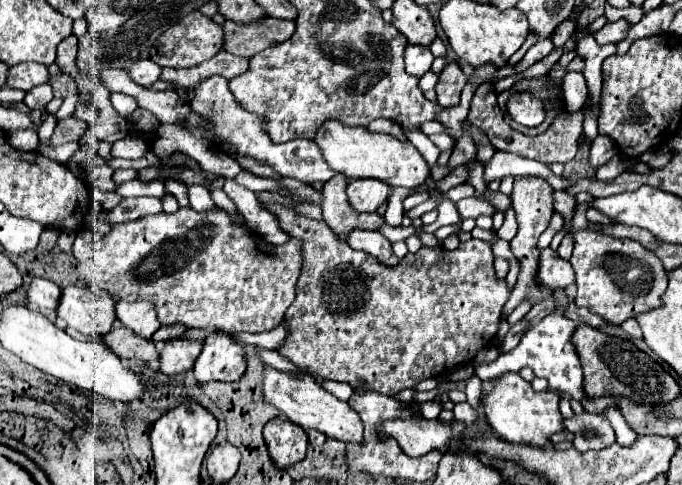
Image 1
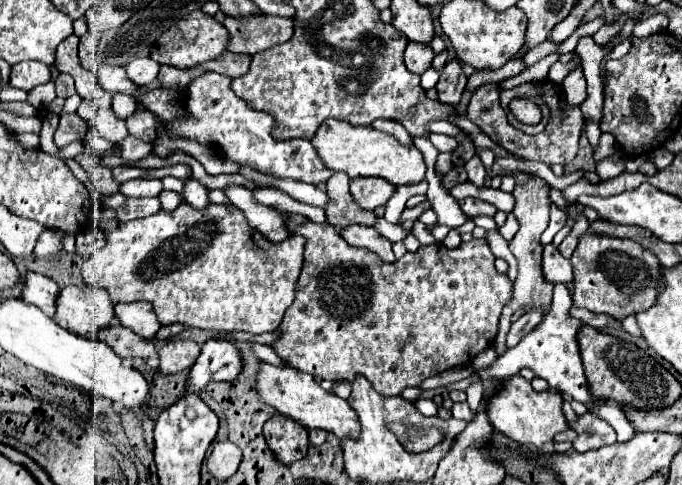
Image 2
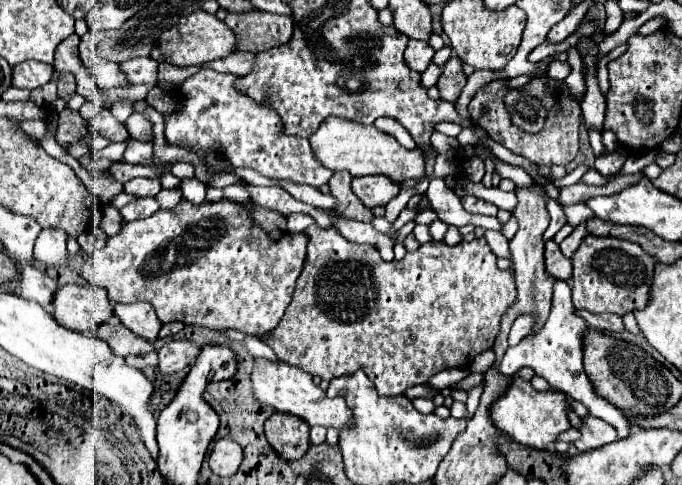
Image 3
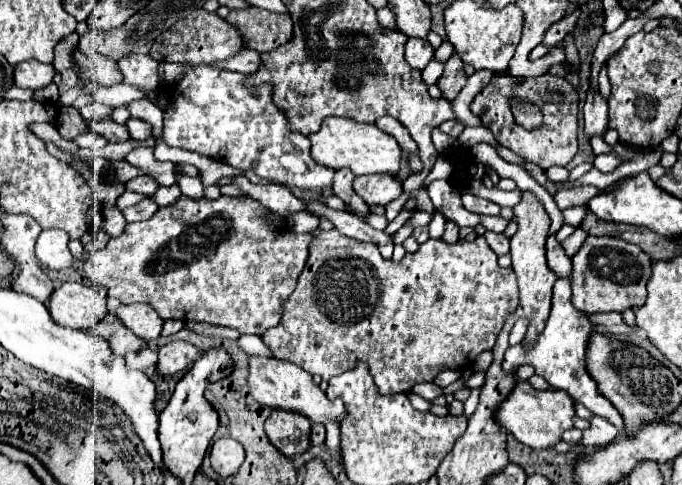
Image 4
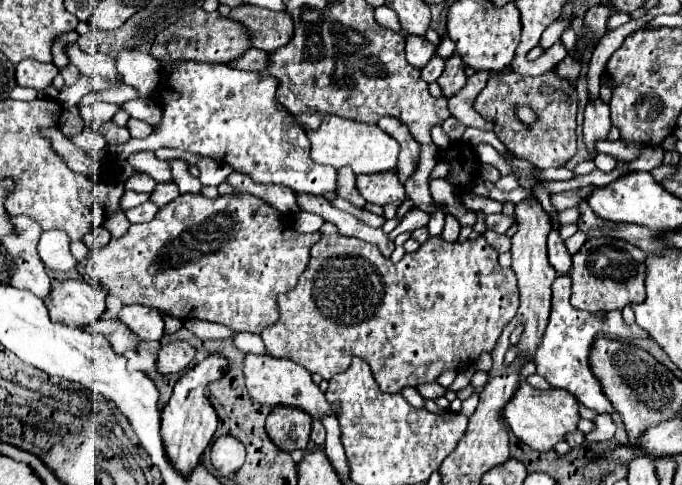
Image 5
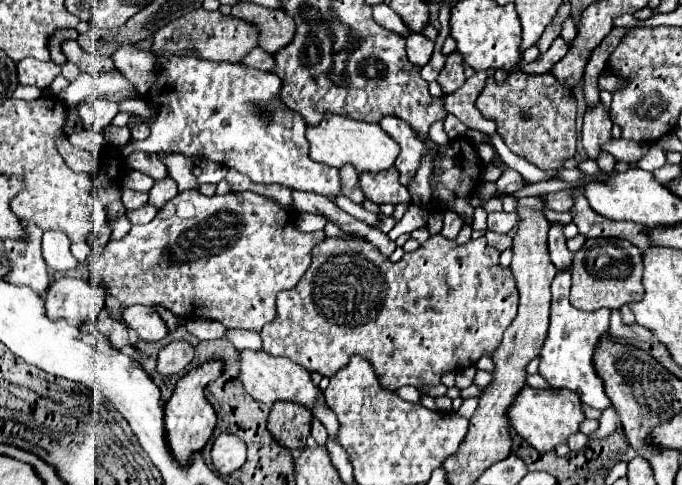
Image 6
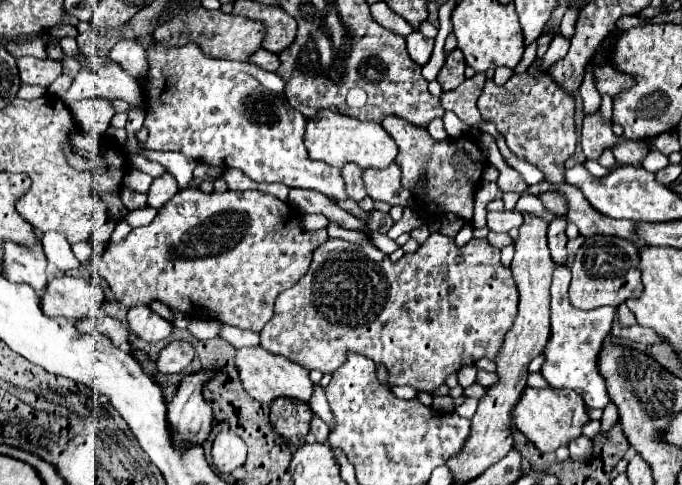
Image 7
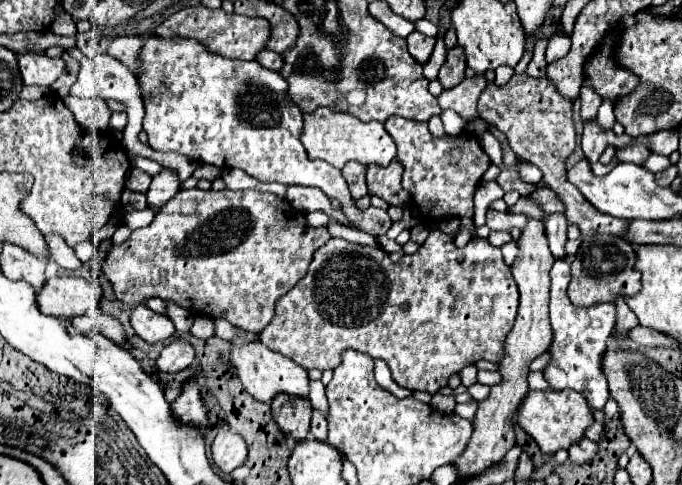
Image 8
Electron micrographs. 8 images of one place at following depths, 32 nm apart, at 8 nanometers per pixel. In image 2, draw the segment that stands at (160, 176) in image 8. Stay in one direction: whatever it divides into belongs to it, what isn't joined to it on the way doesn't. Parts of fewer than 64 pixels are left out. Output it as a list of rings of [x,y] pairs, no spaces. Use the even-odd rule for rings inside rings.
[[[162,190],[160,196],[158,196],[160,204],[162,204],[162,210],[174,210],[178,204],[180,204],[180,194],[178,192],[168,192],[168,190]]]

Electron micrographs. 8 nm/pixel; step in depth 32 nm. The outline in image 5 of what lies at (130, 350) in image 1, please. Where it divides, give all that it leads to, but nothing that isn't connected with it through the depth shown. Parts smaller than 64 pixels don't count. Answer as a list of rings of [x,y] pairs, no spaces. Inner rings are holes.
[[[102,318],[96,324],[86,326],[86,330],[92,330],[92,332],[98,332],[98,334],[106,336],[108,342],[114,346],[114,350],[120,352],[120,354],[124,350],[128,350],[128,348],[136,348],[138,342],[140,342],[132,334],[132,330],[124,322],[120,322],[120,320],[106,320],[106,318]]]

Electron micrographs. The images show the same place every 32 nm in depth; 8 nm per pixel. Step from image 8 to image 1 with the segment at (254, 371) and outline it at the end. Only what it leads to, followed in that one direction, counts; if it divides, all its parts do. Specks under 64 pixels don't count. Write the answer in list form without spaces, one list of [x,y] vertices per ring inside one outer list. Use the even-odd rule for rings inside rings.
[[[264,366],[262,374],[262,394],[264,400],[272,406],[276,406],[282,414],[286,414],[294,424],[302,426],[304,430],[314,428],[324,432],[326,436],[332,436],[342,442],[360,442],[364,426],[360,424],[358,412],[354,412],[348,402],[338,400],[330,392],[326,392],[312,376],[306,374],[292,374],[292,372],[282,372],[272,366]]]

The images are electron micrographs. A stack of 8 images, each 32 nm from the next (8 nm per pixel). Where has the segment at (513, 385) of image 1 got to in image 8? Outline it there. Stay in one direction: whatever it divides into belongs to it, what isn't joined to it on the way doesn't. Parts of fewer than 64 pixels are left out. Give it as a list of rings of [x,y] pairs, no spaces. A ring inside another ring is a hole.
[[[530,390],[518,410],[518,424],[538,442],[542,452],[554,454],[556,450],[568,450],[584,438],[584,430],[594,424],[594,412],[580,392]]]

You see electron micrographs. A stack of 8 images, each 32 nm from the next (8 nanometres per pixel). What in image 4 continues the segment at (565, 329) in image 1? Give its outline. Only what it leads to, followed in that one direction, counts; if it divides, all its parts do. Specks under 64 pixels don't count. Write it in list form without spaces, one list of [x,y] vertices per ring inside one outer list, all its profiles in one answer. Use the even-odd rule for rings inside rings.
[[[557,278],[552,288],[552,304],[550,310],[550,318],[546,322],[544,332],[540,334],[538,342],[532,348],[524,348],[522,344],[518,346],[510,346],[506,350],[504,356],[504,370],[512,370],[518,368],[522,364],[532,364],[536,368],[536,374],[542,376],[552,388],[556,390],[566,390],[576,402],[582,402],[590,412],[594,412],[596,416],[604,416],[608,420],[612,420],[612,424],[618,430],[624,430],[624,422],[622,416],[618,414],[618,410],[600,394],[598,384],[594,382],[594,378],[590,376],[590,372],[586,370],[586,350],[588,350],[588,342],[590,336],[594,332],[598,332],[600,328],[594,326],[590,322],[590,316],[576,310],[571,302],[571,283],[569,278]]]

